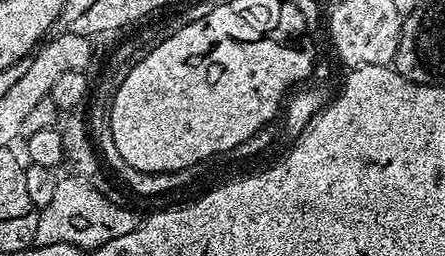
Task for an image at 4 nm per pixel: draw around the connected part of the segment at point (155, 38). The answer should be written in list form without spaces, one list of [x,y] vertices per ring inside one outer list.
[[[146,27],[140,30],[136,35],[122,42],[107,59],[100,77],[91,88],[86,103],[86,124],[89,129],[89,136],[96,140],[97,150],[101,155],[103,164],[110,167],[111,171],[134,193],[142,197],[154,197],[156,195],[164,195],[178,189],[182,189],[192,184],[202,171],[200,165],[191,165],[190,168],[182,168],[176,172],[166,173],[150,173],[138,171],[137,168],[131,167],[126,163],[122,155],[119,154],[117,147],[114,145],[113,132],[110,129],[110,115],[113,96],[117,93],[118,87],[122,85],[122,81],[126,75],[150,53],[161,41],[162,35],[159,34],[154,27]]]

